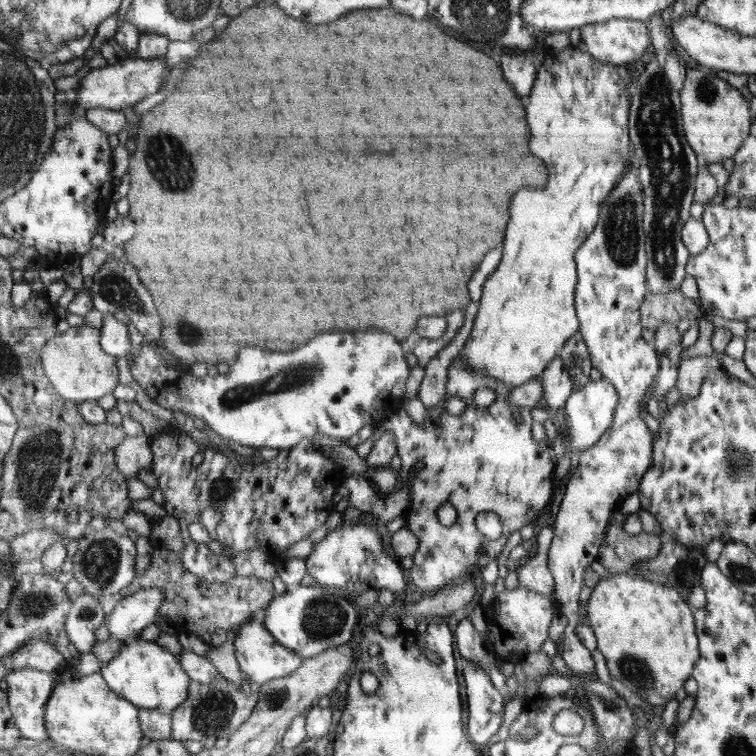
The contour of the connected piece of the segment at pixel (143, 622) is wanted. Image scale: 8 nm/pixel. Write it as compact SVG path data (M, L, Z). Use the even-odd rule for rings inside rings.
M159 587L143 589L123 597L106 616L104 625L111 637L121 639L123 642L134 640L141 630L156 622L165 598L164 590Z

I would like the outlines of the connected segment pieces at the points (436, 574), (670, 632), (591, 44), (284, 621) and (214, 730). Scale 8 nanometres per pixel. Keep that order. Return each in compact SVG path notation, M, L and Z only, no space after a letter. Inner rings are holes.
M456 357L451 363L448 374L448 397L462 398L465 400L466 406L464 411L458 416L451 416L445 408L445 400L440 402L439 406L429 408L426 411L423 426L419 427L413 424L413 420L409 414L405 412L397 412L389 420L377 422L374 425L376 431L374 443L382 436L384 432L392 432L395 442L398 446L398 456L402 459L401 484L402 487L407 480L411 482L412 499L408 512L404 515L405 528L411 531L416 537L421 539L421 546L413 556L413 566L408 572L408 578L412 587L416 587L416 591L437 590L457 582L464 578L464 574L468 572L469 566L479 564L481 569L489 566L509 540L511 534L519 532L521 528L533 524L536 530L543 524L545 506L550 504L553 498L553 479L555 477L556 464L551 462L551 454L549 454L549 444L545 445L545 441L535 441L531 428L533 428L533 418L531 418L531 407L516 406L508 400L508 396L513 390L513 385L505 384L488 374L476 372L470 368L466 358ZM481 388L490 388L494 391L494 401L488 406L477 406L473 404L473 396L477 390ZM515 413L520 413L522 423L517 423ZM423 461L425 466L409 479L409 474L415 466L416 462ZM451 503L457 509L458 517L453 526L445 526L441 524L438 517L438 510L442 504ZM482 512L496 512L501 516L503 521L503 536L497 540L487 538L477 528L477 517ZM479 548L484 553L479 555Z
M633 571L603 573L590 591L587 616L598 640L598 650L607 658L610 675L651 706L660 707L674 698L675 692L692 674L694 664L701 656L697 626L693 626L694 616L691 616L689 606L681 600L681 596L677 596L675 589L663 587L654 580L649 582Z
M611 19L603 24L595 23L583 26L583 50L595 56L595 63L609 65L628 65L637 60L647 60L647 52L652 44L648 21L631 19Z
M299 585L274 599L267 607L262 621L283 646L299 653L304 659L309 659L355 638L353 630L357 620L362 617L347 599L323 590L322 585Z
M244 679L241 686L229 680L215 684L191 681L187 701L172 714L172 738L179 741L199 741L206 750L215 747L217 740L230 739L241 726L244 726L258 706L261 685Z

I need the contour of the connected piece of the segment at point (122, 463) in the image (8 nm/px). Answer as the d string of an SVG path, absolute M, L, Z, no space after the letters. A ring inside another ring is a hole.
M147 435L125 437L116 449L116 464L125 477L137 478L143 469L153 472L153 456Z

